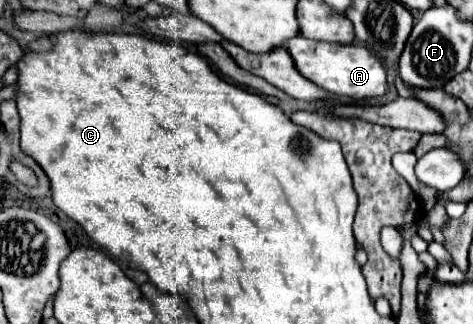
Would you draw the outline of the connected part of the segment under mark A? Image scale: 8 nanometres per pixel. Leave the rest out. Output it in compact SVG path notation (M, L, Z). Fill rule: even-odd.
M298 35L286 41L286 51L292 55L300 75L334 95L346 95L354 101L364 101L370 97L380 97L386 91L386 69L366 47L308 41L306 37Z

